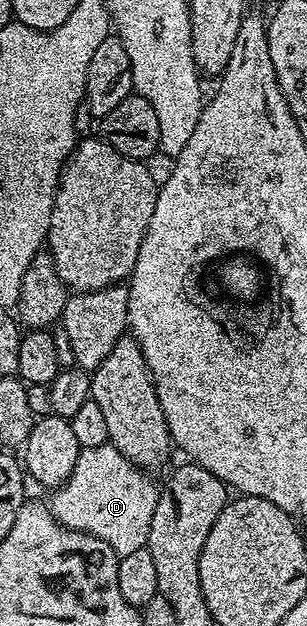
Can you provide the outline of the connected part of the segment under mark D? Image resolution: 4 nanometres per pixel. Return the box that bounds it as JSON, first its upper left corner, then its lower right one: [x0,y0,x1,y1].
[49,443,161,557]

